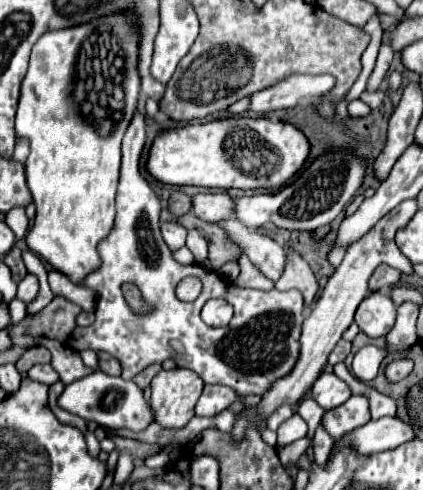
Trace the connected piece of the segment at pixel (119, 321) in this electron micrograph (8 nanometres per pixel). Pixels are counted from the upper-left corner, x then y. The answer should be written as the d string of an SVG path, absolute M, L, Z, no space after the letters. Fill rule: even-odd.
M137 113L123 139L123 163L121 163L121 177L117 185L117 219L115 219L113 231L97 247L101 265L77 283L79 287L89 287L97 293L97 319L89 327L77 327L65 345L75 351L81 351L81 349L107 351L121 363L121 371L123 371L121 377L125 381L133 379L151 363L163 363L165 359L173 359L177 367L187 367L195 371L197 375L201 375L205 383L219 383L219 385L233 387L237 395L261 395L263 391L269 389L269 385L275 379L285 377L293 369L293 363L297 361L299 335L301 335L301 323L303 323L303 295L297 289L259 291L259 289L229 287L229 283L223 277L219 277L215 271L205 271L199 265L179 265L171 257L171 249L161 239L159 199L153 193L153 189L147 185L139 169L143 147L145 147L145 117ZM189 275L203 281L203 291L195 301L185 303L177 299L175 287L183 277L189 277ZM121 283L137 285L137 289L141 291L141 299L149 305L151 311L143 315L135 313L121 293ZM215 297L229 301L235 309L233 321L227 327L209 327L201 319L201 307L209 299L215 299Z

